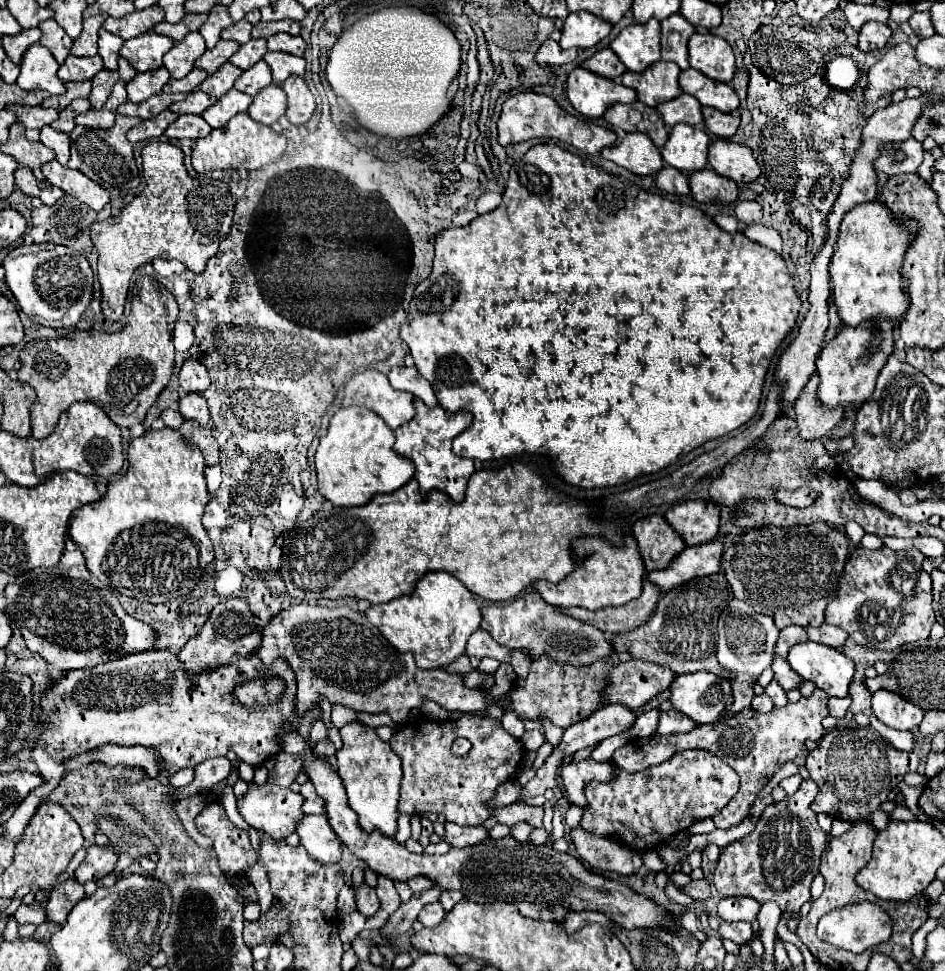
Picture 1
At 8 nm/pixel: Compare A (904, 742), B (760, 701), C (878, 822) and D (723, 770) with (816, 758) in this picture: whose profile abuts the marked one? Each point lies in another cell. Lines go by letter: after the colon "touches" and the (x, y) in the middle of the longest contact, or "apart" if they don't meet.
A: touches (888, 740)
B: apart
C: touches (872, 812)
D: apart

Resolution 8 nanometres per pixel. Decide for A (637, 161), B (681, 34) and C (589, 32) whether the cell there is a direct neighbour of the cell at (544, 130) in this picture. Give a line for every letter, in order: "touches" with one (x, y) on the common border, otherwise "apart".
A: touches (607, 147)
B: apart
C: apart

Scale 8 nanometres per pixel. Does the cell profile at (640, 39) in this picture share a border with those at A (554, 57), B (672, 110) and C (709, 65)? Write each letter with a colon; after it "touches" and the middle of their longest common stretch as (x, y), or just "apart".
A: apart
B: apart
C: apart

